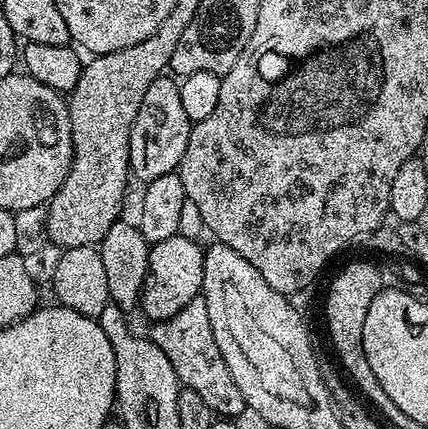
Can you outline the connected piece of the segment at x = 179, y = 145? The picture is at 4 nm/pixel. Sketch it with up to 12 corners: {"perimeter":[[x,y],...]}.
{"perimeter":[[179,83],[146,88],[131,128],[131,175],[173,173],[192,123]]}

